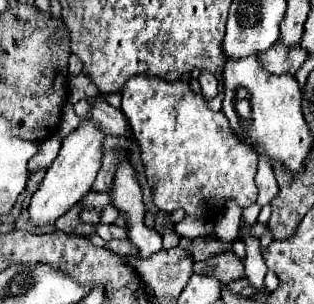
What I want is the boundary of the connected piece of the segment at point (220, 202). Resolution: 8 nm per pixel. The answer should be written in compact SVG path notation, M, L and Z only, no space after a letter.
M132 77L122 89L122 107L126 107L128 123L140 145L146 179L154 191L154 203L162 213L172 213L182 207L186 215L216 219L224 211L226 199L238 201L240 207L248 207L256 201L256 151L238 141L238 137L230 133L226 115L222 111L210 111L204 97L194 93L186 81L170 83L150 77Z

